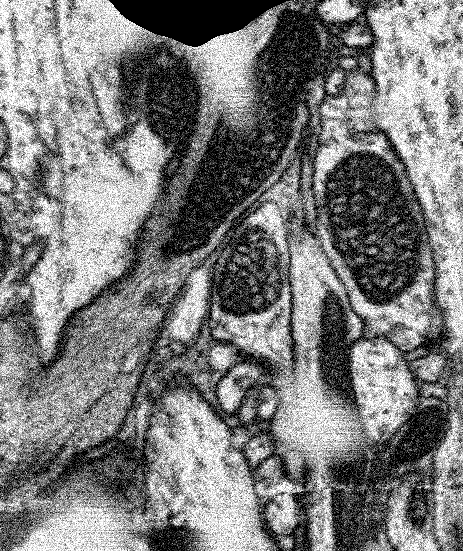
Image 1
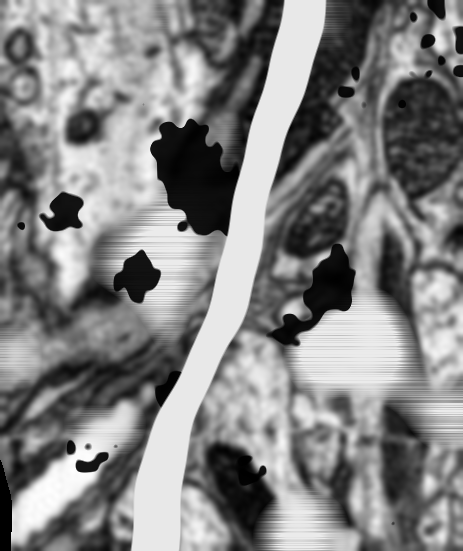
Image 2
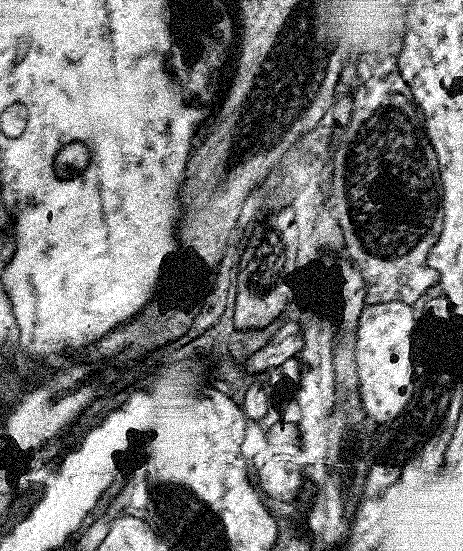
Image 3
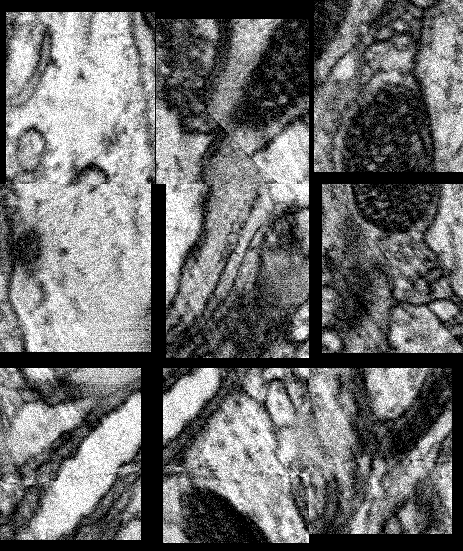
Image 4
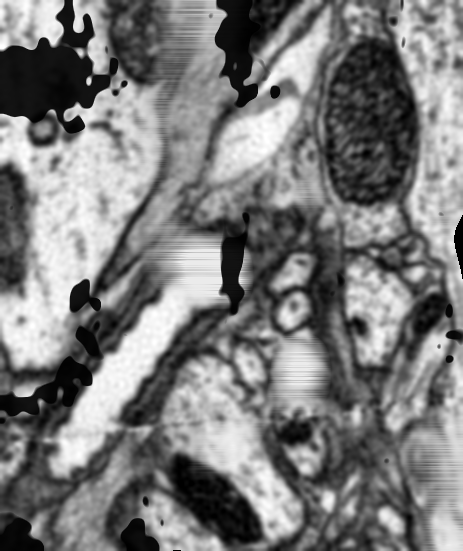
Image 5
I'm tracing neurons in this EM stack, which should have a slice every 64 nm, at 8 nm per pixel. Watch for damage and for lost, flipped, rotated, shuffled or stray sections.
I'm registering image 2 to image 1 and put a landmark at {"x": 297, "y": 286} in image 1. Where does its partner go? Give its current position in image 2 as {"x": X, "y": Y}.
{"x": 361, "y": 223}

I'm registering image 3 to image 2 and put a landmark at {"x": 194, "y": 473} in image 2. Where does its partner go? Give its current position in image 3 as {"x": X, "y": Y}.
{"x": 130, "y": 502}

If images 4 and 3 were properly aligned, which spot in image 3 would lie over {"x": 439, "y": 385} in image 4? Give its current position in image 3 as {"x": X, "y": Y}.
{"x": 433, "y": 386}

